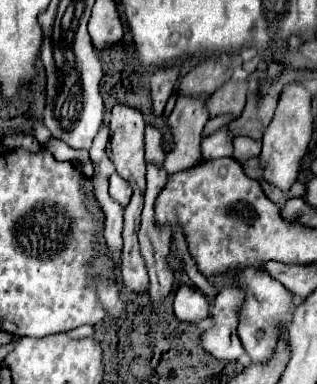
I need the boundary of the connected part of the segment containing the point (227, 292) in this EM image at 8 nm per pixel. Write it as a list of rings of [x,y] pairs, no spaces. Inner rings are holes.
[[[223,288],[213,302],[213,328],[203,332],[203,348],[219,360],[237,360],[241,352],[241,340],[237,334],[239,310],[245,300],[245,290]]]

